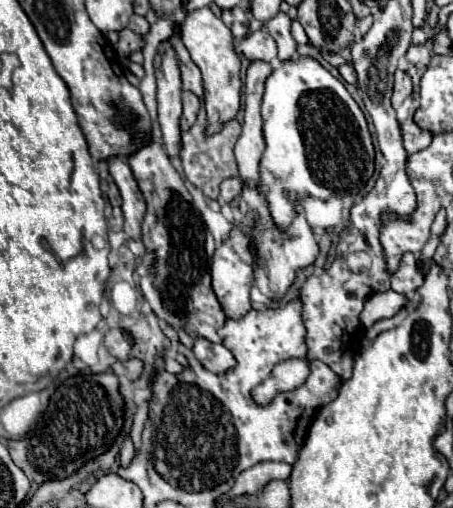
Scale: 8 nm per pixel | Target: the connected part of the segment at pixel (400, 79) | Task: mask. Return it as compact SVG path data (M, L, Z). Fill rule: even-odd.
M397 69L397 71L395 71L395 87L393 87L393 97L391 97L393 107L397 109L397 107L405 101L405 97L409 97L411 93L413 93L413 81L411 81L411 77L407 75L407 71Z

